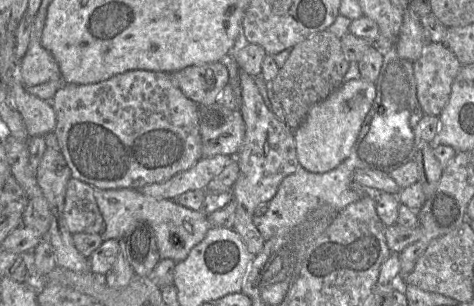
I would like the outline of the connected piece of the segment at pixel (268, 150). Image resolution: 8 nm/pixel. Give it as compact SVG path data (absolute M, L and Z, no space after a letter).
M239 69L241 86L240 112L245 123L242 146L235 156L239 165L239 175L232 187L232 198L236 201L233 230L241 237L248 251L256 256L264 246L265 240L253 224L256 208L268 203L276 194L282 180L293 174L300 166L294 138L294 130L281 122L269 110L254 83L252 76Z

